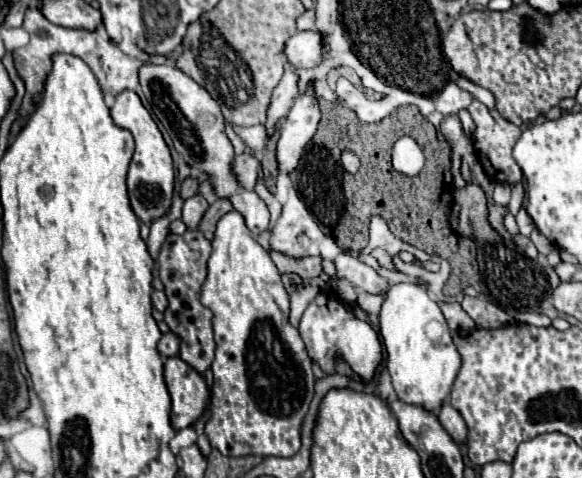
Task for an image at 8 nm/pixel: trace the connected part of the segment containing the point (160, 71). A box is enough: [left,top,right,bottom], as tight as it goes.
[140,64,270,236]

